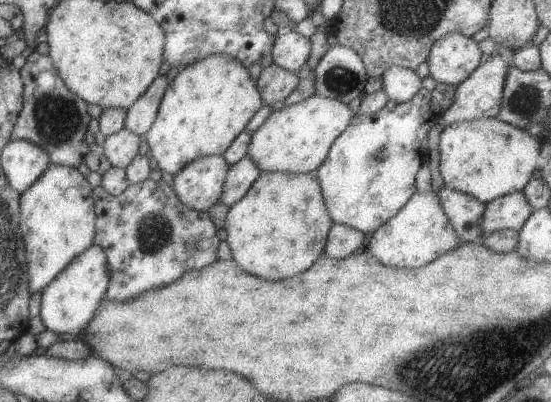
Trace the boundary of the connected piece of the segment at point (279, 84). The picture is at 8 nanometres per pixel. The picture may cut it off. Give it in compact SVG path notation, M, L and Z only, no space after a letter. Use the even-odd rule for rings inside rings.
M271 62L264 66L256 80L256 87L265 104L281 102L298 83L297 72L288 71Z

